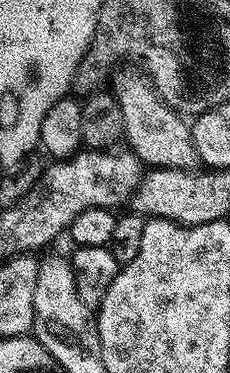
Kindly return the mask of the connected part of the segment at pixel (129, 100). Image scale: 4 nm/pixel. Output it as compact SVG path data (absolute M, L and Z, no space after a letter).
M147 80L132 81L114 89L122 107L124 141L145 166L157 169L196 169L198 158L189 122L159 97Z

